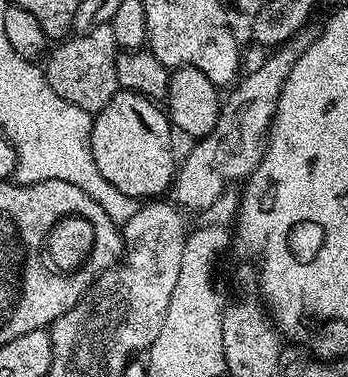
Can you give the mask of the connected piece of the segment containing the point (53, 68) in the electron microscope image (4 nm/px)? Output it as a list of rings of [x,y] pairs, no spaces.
[[[102,23],[88,31],[72,34],[62,40],[56,47],[59,48],[56,51],[54,48],[45,59],[45,74],[53,93],[57,93],[57,97],[77,105],[82,111],[97,113],[114,97],[116,91],[120,90],[120,85],[117,81],[117,65],[115,64],[117,48],[111,24]]]

